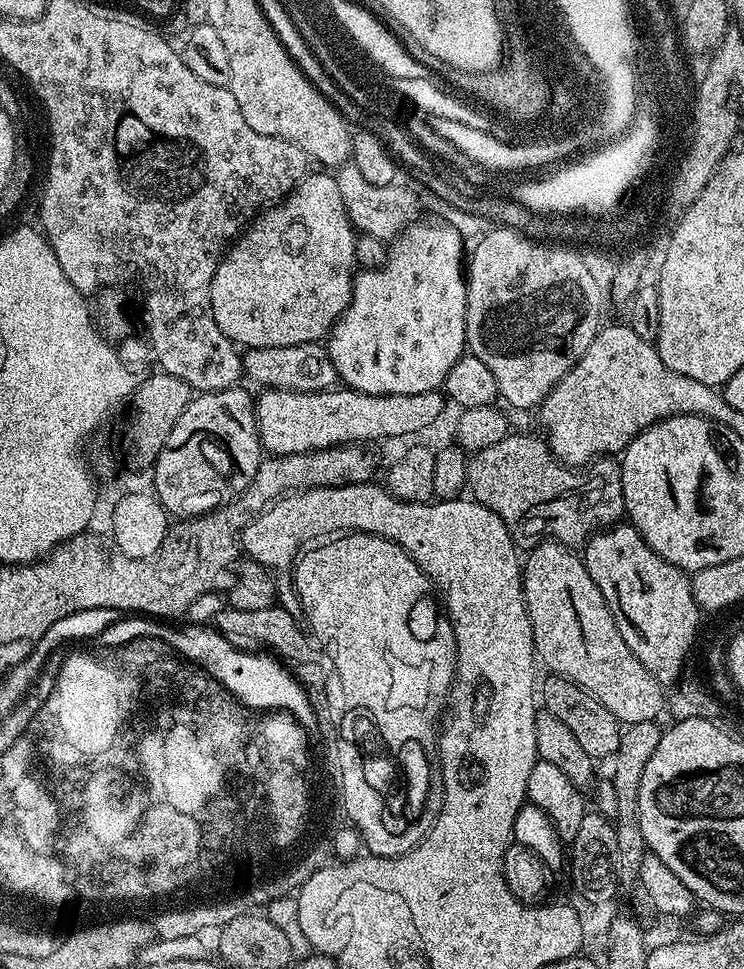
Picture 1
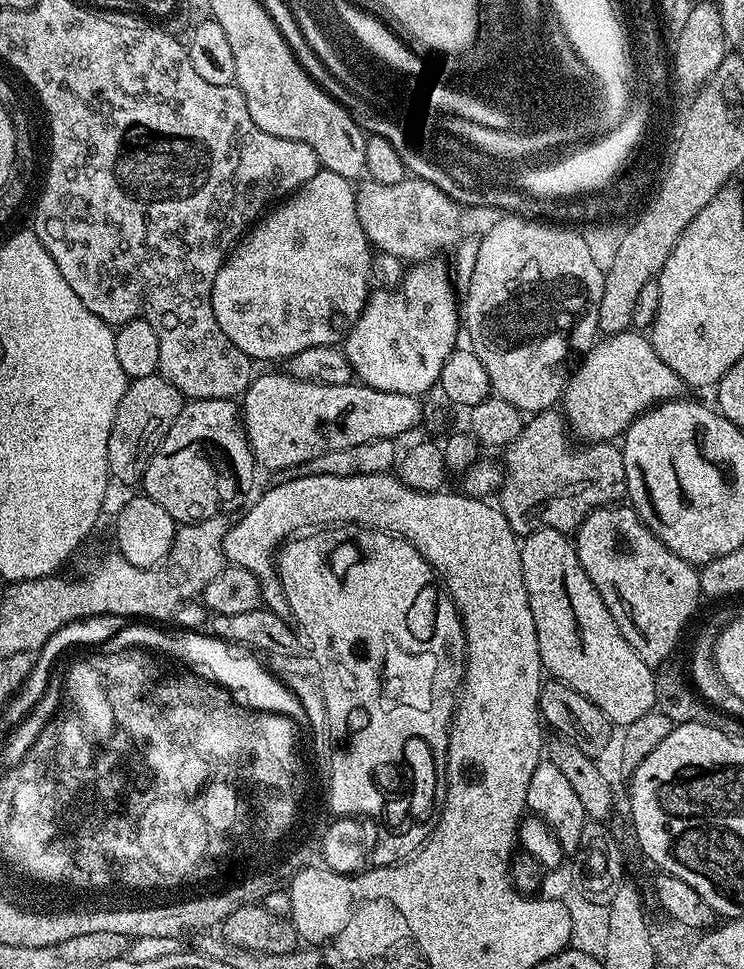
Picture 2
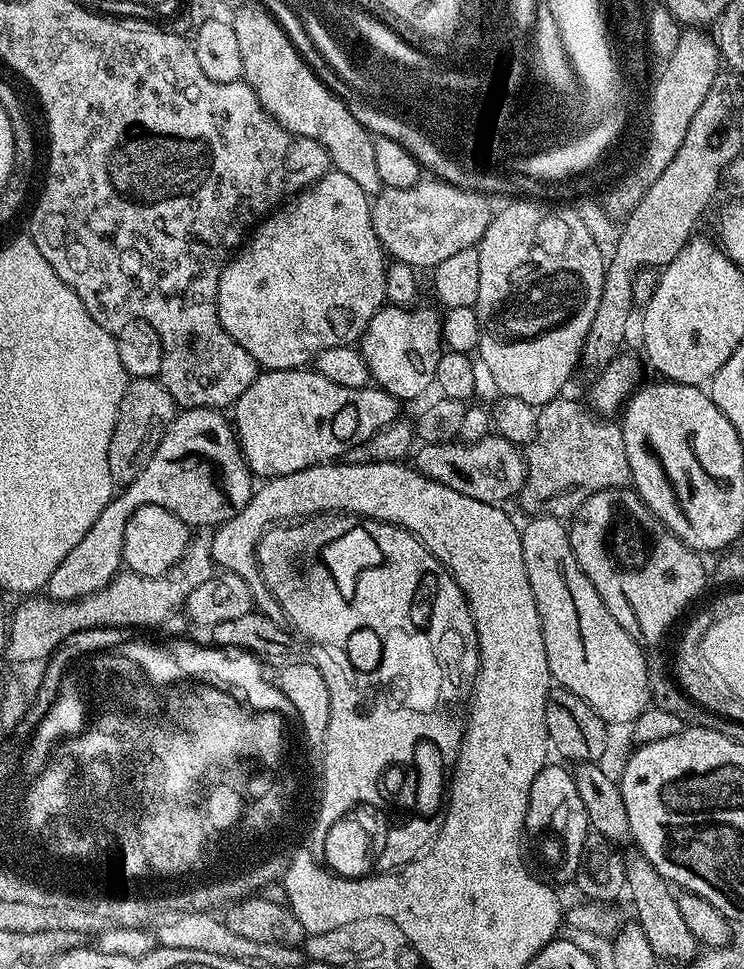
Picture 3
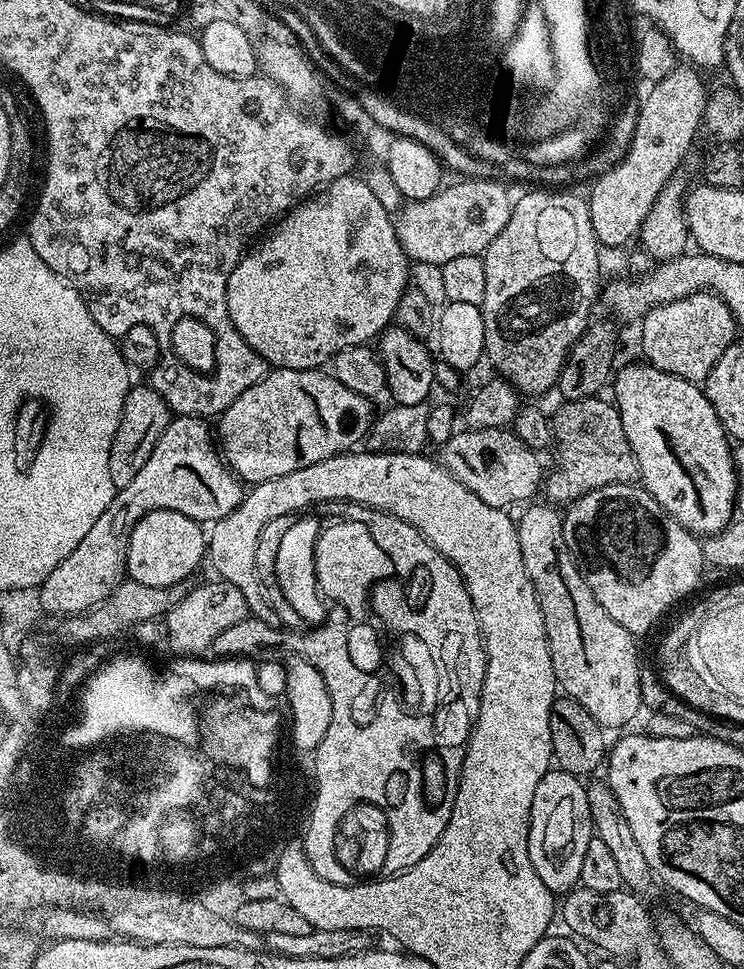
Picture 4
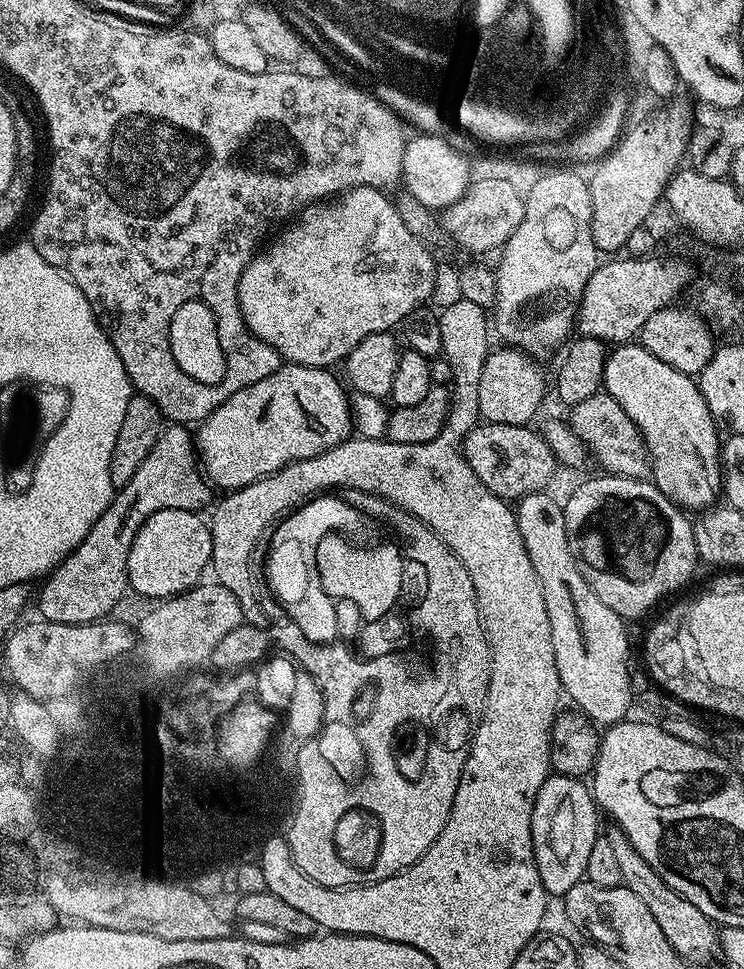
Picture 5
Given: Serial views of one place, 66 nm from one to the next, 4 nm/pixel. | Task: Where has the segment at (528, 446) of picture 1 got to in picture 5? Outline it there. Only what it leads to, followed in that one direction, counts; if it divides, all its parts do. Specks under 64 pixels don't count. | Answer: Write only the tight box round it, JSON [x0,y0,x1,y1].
[570,390,652,480]

